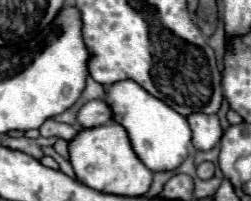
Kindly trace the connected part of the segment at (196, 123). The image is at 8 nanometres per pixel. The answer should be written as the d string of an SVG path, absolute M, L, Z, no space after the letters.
M190 114L188 124L192 128L192 144L196 150L210 150L222 138L222 128L216 114Z

